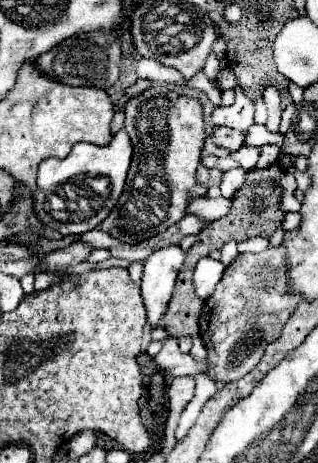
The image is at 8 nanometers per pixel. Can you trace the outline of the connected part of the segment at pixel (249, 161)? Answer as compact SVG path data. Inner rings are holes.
M241 147L237 153L233 153L233 157L239 161L239 165L245 171L251 171L251 169L256 168L260 155L261 149L259 147Z

